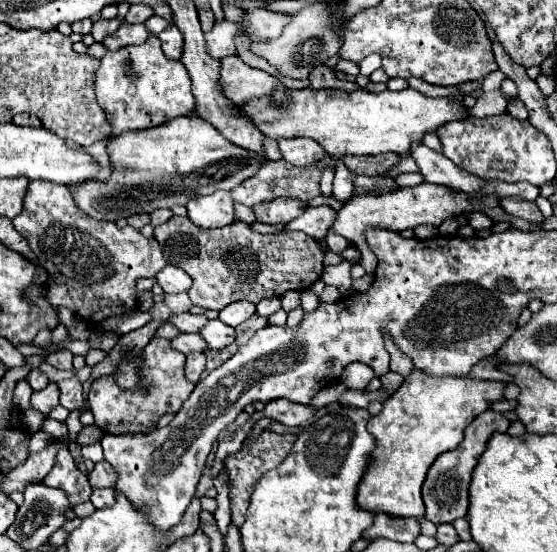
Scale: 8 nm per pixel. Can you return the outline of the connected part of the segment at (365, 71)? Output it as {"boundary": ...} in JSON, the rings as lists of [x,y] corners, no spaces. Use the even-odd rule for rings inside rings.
{"boundary":[[[367,55],[361,63],[359,63],[359,67],[361,67],[361,75],[371,75],[375,69],[379,69],[381,67],[381,57],[379,55]]]}

